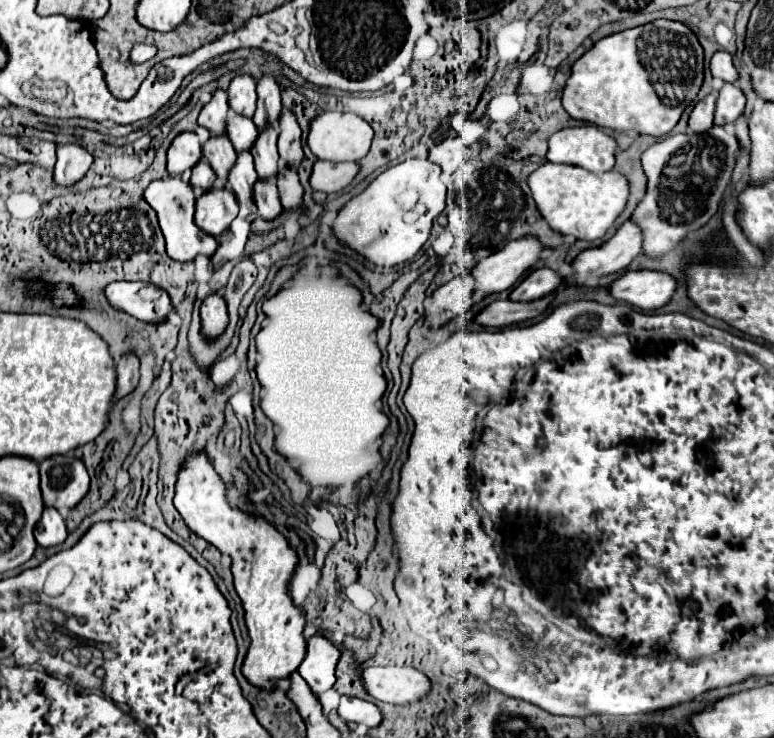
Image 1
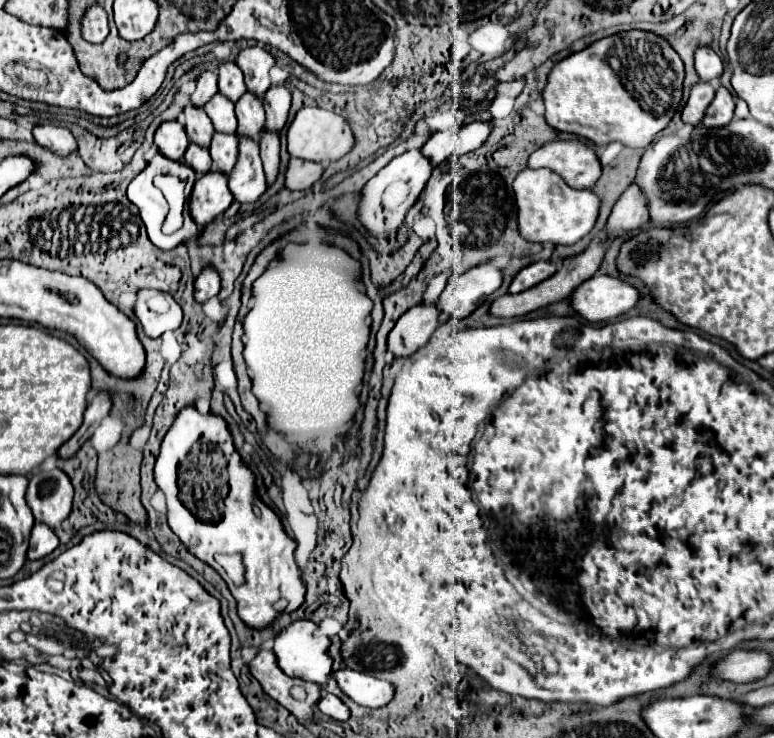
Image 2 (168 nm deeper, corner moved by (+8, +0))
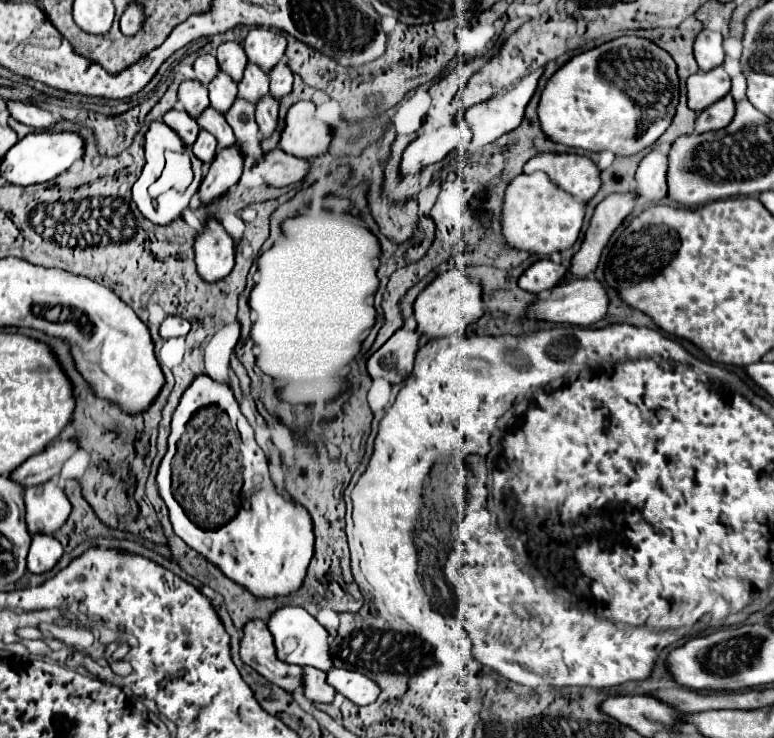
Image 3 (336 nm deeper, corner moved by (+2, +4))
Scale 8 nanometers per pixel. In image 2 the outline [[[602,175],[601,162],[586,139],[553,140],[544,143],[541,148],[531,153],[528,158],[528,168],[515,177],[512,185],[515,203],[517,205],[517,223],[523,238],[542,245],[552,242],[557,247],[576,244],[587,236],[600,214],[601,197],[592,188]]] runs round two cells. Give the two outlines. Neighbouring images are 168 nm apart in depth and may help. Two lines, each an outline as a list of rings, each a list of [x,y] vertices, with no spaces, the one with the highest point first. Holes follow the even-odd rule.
[[[586,139],[553,140],[531,153],[528,167],[549,168],[561,175],[568,186],[592,189],[602,175],[601,162]]]
[[[527,168],[515,177],[512,185],[517,205],[517,223],[523,238],[542,245],[552,242],[557,247],[576,244],[587,236],[600,214],[601,197],[592,189],[567,185],[561,175],[549,168]]]

